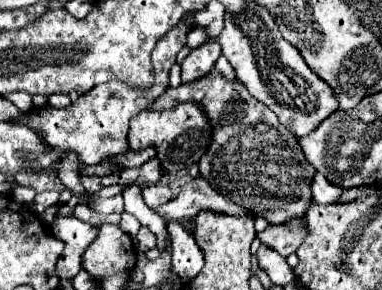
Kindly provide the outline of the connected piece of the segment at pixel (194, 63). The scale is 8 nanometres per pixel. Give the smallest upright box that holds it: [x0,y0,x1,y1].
[181,41,221,83]

